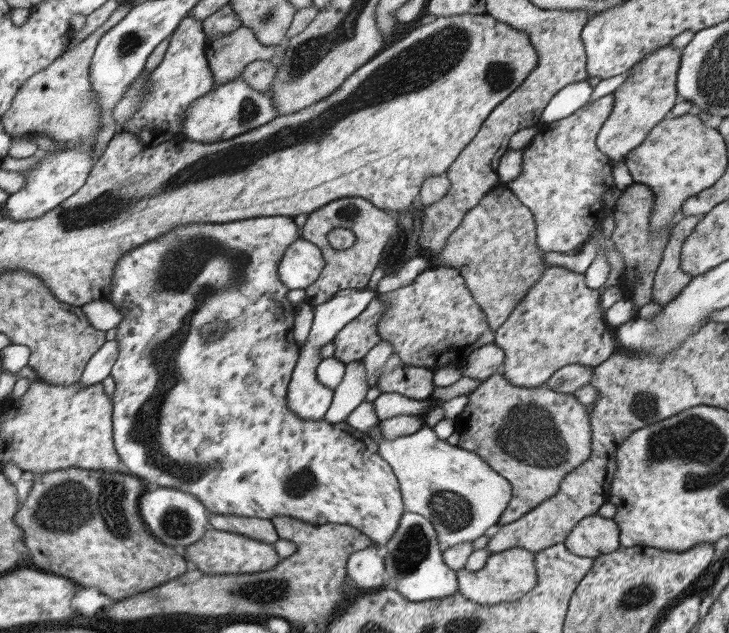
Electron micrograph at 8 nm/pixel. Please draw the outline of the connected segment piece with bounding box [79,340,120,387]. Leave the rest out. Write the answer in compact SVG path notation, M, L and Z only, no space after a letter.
M116 340L106 341L100 350L90 358L82 373L80 385L90 387L92 384L101 383L104 378L111 375L112 367L118 358L120 348Z

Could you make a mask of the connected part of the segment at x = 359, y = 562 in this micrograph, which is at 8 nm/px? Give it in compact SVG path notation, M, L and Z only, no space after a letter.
M378 545L352 552L347 560L347 576L352 578L355 591L382 589L386 574L384 558L378 556Z

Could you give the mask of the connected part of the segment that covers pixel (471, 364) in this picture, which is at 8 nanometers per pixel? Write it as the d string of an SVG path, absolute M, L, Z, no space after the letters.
M496 343L484 344L470 353L462 372L466 378L485 381L496 372L501 372L504 362L504 350Z

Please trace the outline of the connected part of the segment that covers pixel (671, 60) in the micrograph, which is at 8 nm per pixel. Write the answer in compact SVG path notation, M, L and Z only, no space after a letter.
M671 42L658 47L636 62L630 68L630 77L613 92L616 96L614 108L597 136L597 148L612 162L624 160L632 150L640 146L647 139L648 133L668 117L673 106L680 100L676 86L680 58L682 50L672 47Z

